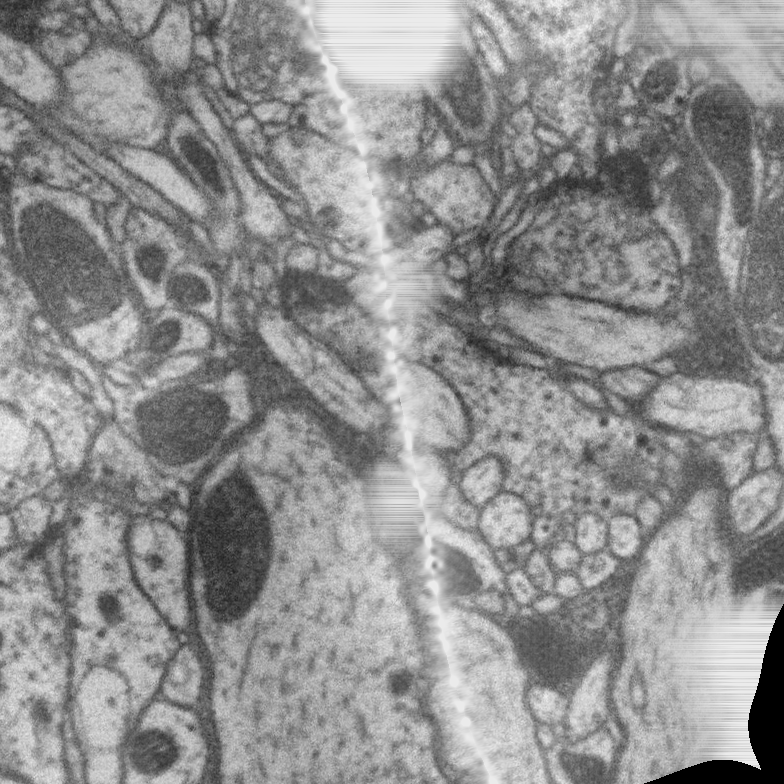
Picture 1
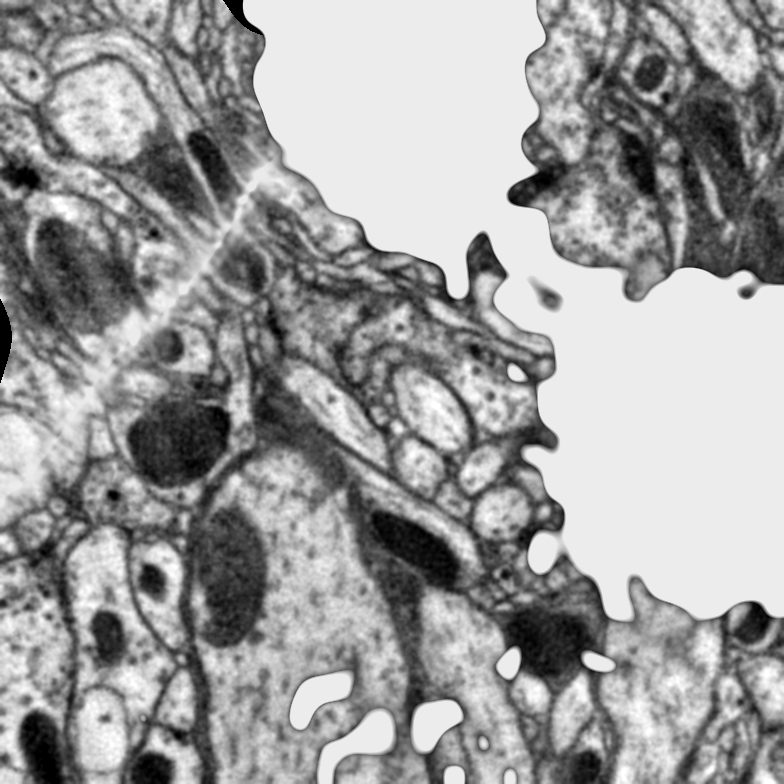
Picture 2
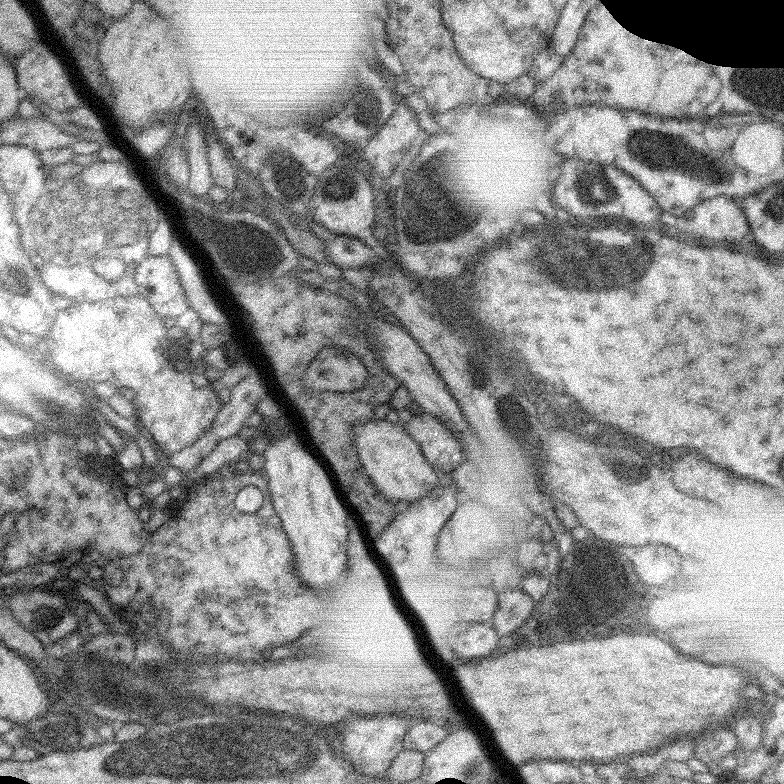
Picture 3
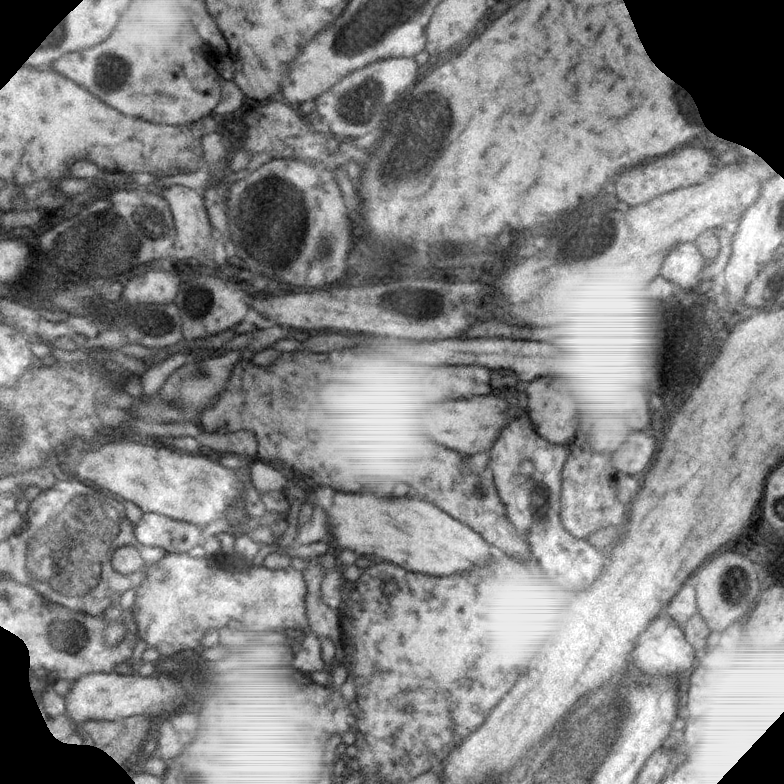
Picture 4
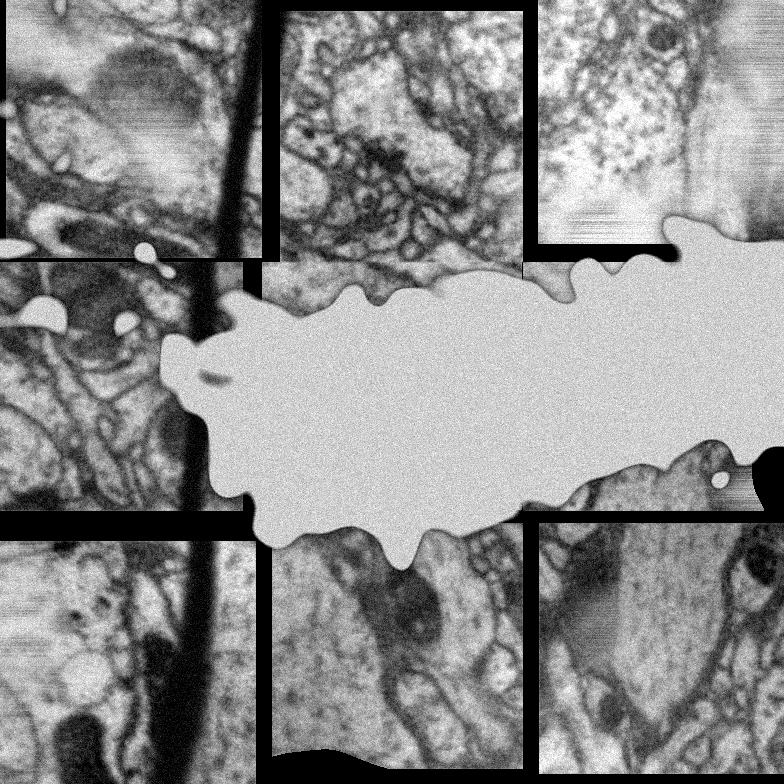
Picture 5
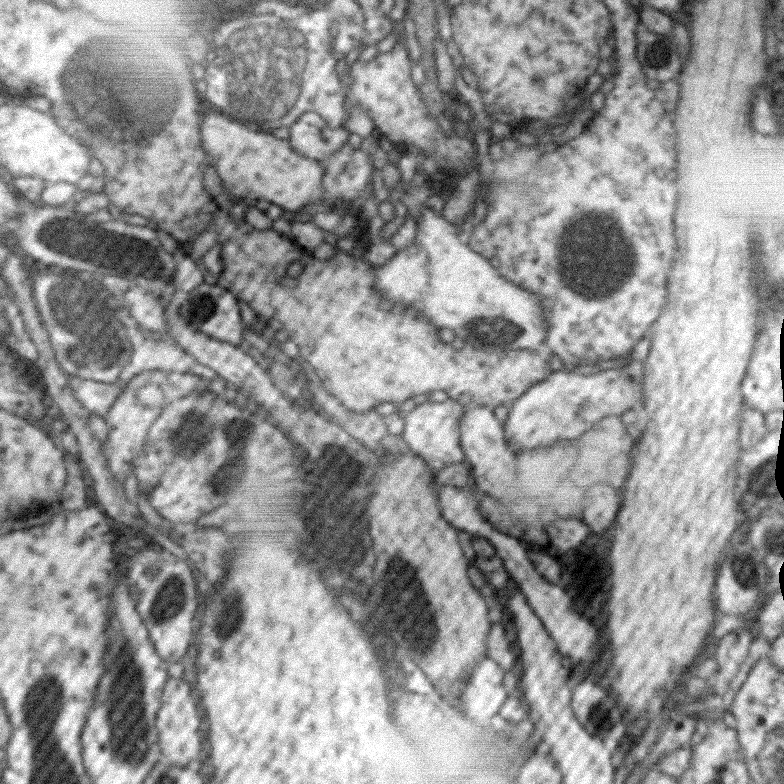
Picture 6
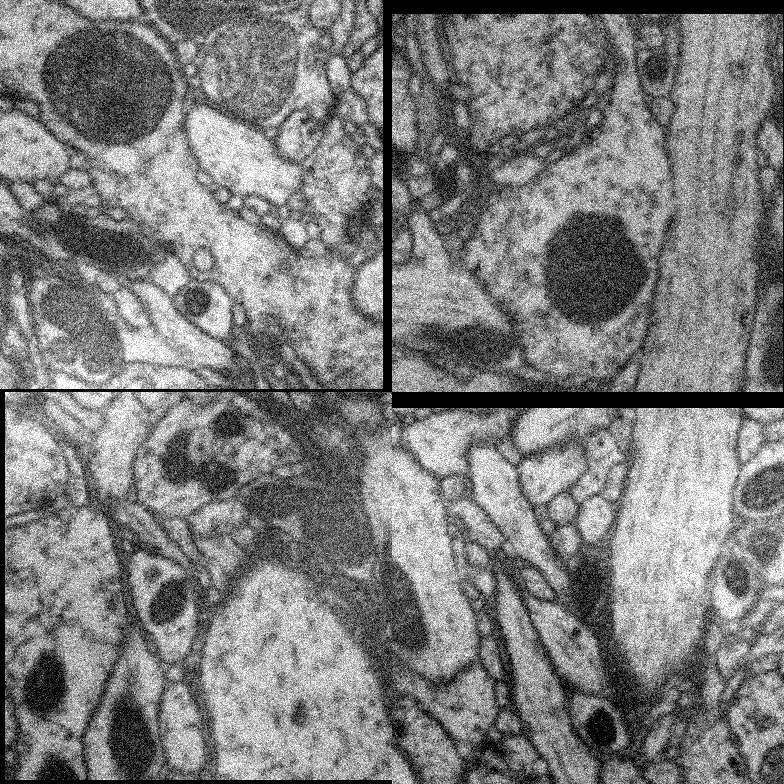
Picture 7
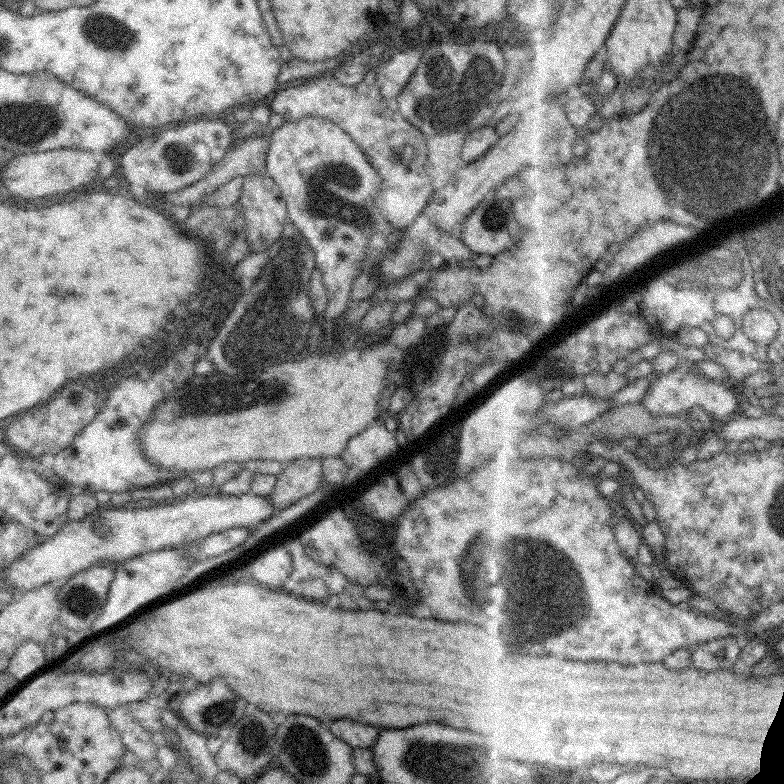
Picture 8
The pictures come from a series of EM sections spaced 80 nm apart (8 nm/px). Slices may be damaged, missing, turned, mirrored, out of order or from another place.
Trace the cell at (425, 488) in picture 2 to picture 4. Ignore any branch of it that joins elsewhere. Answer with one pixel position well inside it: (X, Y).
(458, 381)

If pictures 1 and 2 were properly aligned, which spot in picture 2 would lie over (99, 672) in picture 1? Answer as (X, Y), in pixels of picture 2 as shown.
(96, 691)

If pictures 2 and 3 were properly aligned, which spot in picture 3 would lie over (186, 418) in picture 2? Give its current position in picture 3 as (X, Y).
(419, 203)

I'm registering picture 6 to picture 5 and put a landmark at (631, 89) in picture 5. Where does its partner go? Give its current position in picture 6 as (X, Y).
(628, 109)

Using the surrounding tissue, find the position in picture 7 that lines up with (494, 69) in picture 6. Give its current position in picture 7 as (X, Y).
(492, 83)

